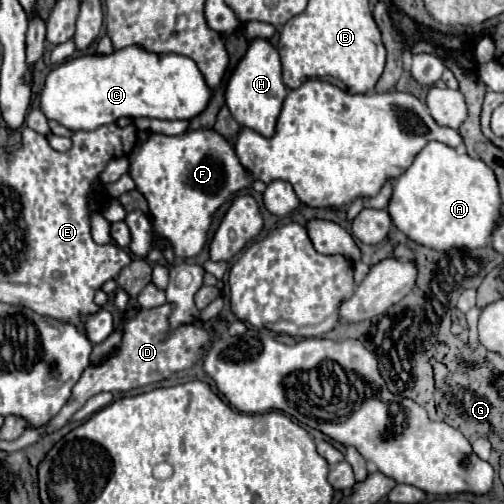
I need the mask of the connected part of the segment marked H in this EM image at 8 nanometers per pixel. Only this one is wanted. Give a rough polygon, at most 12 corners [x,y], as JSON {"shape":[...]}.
{"shape":[[250,43],[226,85],[240,127],[272,137],[288,87],[278,51]]}

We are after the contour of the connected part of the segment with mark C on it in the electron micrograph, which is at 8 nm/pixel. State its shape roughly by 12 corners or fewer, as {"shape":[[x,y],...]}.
{"shape":[[142,47],[82,55],[46,77],[40,109],[68,129],[198,117],[198,65]]}

